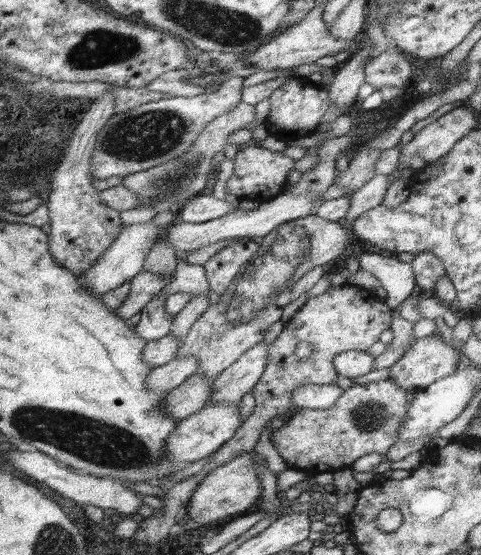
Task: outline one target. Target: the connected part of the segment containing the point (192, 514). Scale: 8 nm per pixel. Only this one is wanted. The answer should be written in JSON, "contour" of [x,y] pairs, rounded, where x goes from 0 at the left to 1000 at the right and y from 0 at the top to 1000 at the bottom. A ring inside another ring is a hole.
{"contour":[[[511,814],[462,840],[445,843],[418,865],[403,890],[395,894],[395,905],[387,914],[387,930],[399,937],[403,948],[426,948],[426,944],[439,944],[451,937],[459,939],[459,933],[468,933],[468,930],[497,926],[541,905],[543,876],[538,876],[538,861],[530,858],[526,831],[518,825],[522,816]]]}

